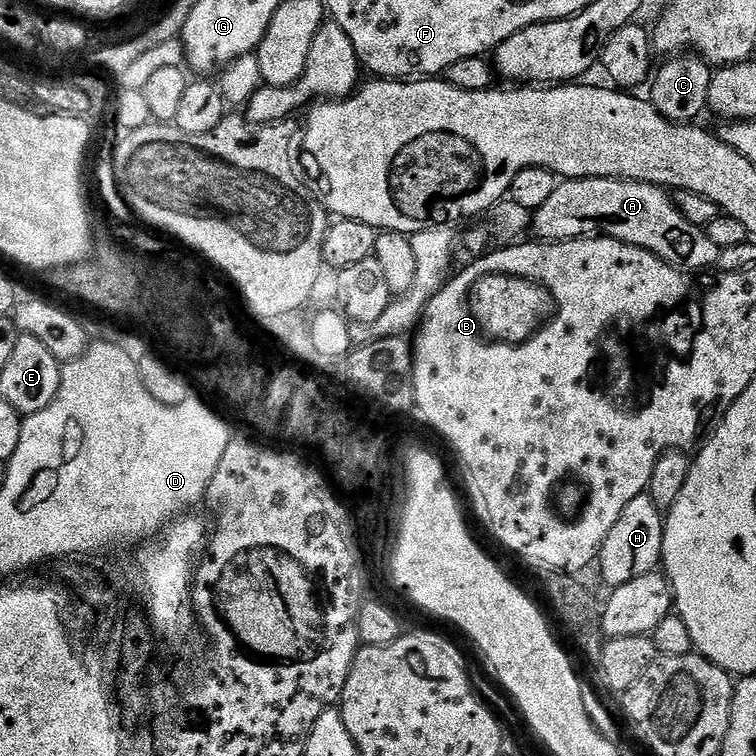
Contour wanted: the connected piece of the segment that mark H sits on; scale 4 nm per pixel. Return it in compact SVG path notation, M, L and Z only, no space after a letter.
M648 495L634 498L622 510L622 518L614 522L614 530L606 534L600 547L598 565L600 576L608 583L609 589L622 586L634 578L642 578L642 574L650 574L661 567L662 538L664 537L664 516L662 509Z

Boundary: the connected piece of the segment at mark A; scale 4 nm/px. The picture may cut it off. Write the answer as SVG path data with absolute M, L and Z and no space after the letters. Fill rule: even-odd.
M598 178L561 179L550 199L536 209L530 228L533 233L536 231L535 239L540 242L578 240L603 234L653 252L659 260L685 270L711 269L721 252L705 229L686 222L665 189L636 180L605 180L602 184ZM600 200L604 200L604 204L600 204Z

